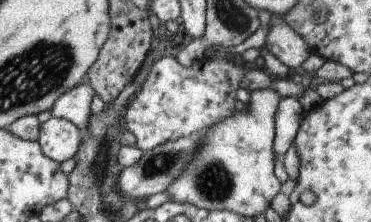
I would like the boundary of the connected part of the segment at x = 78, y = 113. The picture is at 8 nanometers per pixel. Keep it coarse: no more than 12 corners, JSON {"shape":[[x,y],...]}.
{"shape":[[86,81],[59,96],[51,117],[89,132],[89,106],[95,90]]}

